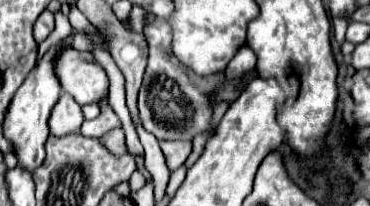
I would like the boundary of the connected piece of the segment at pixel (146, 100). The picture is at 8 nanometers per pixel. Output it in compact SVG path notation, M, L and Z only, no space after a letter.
M162 19L146 25L144 35L150 45L150 57L138 95L142 127L148 133L154 133L154 137L160 141L182 141L186 133L188 139L202 133L208 133L208 137L212 137L216 133L212 127L214 107L222 101L232 103L246 89L250 79L246 79L244 75L226 79L226 71L218 71L216 75L208 77L198 77L192 71L188 73L188 67L182 65L172 53L172 27Z

